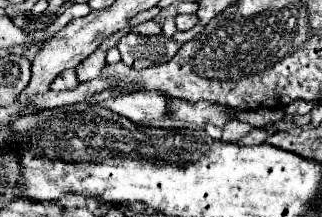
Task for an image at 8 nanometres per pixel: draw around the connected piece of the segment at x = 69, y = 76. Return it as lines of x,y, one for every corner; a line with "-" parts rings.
64,70
60,76
56,76
56,80
52,82
52,90
72,90
76,88
78,82
76,82
76,72
74,70

